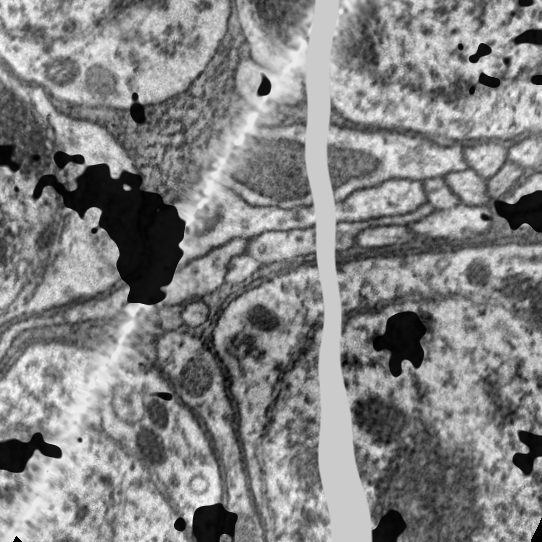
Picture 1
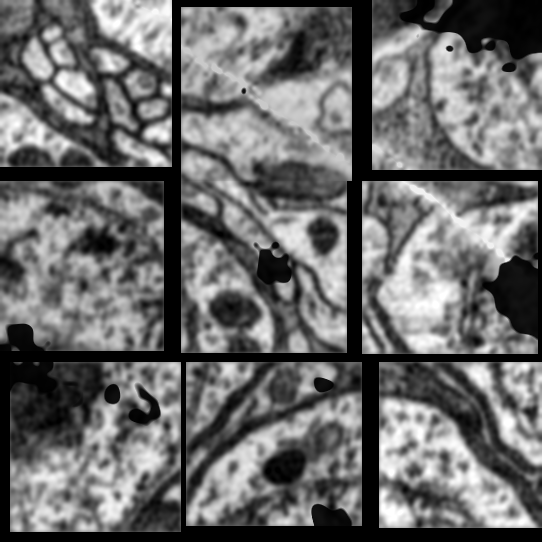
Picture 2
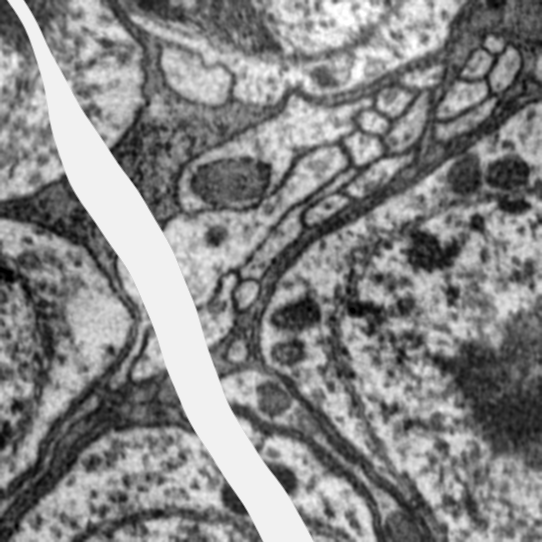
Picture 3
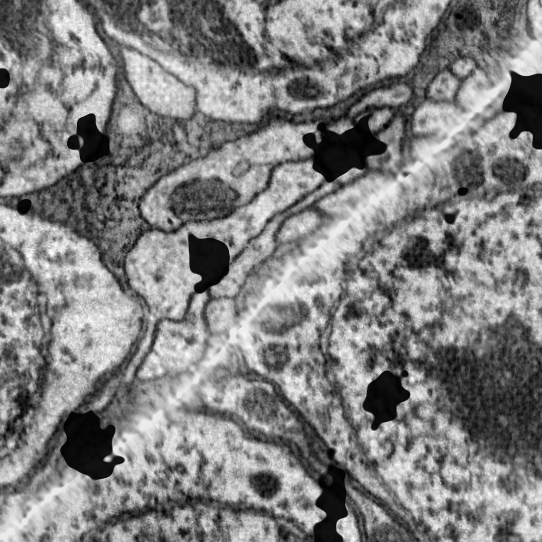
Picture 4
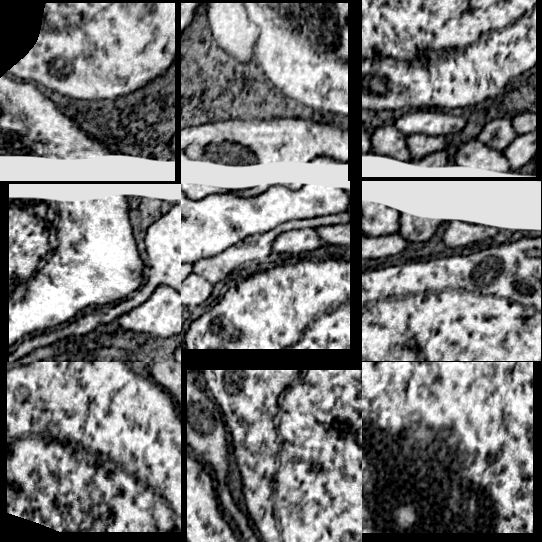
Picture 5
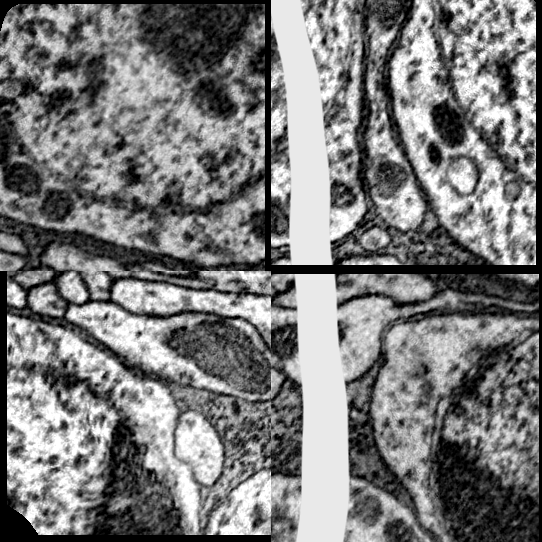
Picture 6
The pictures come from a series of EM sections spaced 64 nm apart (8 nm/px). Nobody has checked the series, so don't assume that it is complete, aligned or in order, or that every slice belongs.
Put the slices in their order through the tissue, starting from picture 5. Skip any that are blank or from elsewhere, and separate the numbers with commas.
5, 4, 3, 2, 6, 1

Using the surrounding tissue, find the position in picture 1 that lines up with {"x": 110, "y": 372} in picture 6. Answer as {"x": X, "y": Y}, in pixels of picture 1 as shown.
{"x": 397, "y": 112}

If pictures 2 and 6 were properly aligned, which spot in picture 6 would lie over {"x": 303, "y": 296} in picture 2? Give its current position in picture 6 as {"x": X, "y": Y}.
{"x": 352, "y": 284}

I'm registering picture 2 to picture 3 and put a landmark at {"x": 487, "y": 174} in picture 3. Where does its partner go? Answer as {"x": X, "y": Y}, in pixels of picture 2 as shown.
{"x": 47, "y": 161}

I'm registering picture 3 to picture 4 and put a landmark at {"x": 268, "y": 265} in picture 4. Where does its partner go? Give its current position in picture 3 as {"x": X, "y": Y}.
{"x": 285, "y": 250}

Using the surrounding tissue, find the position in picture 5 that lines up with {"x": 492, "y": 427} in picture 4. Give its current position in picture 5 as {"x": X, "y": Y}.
{"x": 392, "y": 518}

